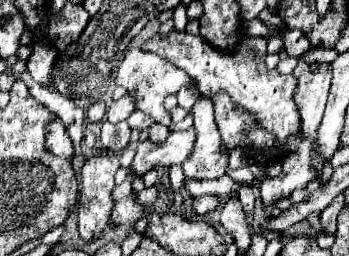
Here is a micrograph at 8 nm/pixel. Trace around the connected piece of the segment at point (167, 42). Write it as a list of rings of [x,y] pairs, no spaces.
[[[171,31],[165,37],[153,35],[149,41],[143,43],[143,49],[157,53],[159,57],[189,73],[189,77],[197,81],[201,95],[213,97],[219,93],[227,93],[233,105],[253,115],[253,119],[261,123],[261,127],[265,127],[267,133],[275,135],[273,143],[277,145],[273,147],[281,157],[287,157],[293,151],[297,151],[297,145],[301,143],[301,115],[295,103],[297,81],[293,75],[279,75],[275,69],[267,69],[267,45],[263,37],[247,37],[237,45],[237,49],[223,51],[215,49],[201,37],[187,35],[185,31]]]

